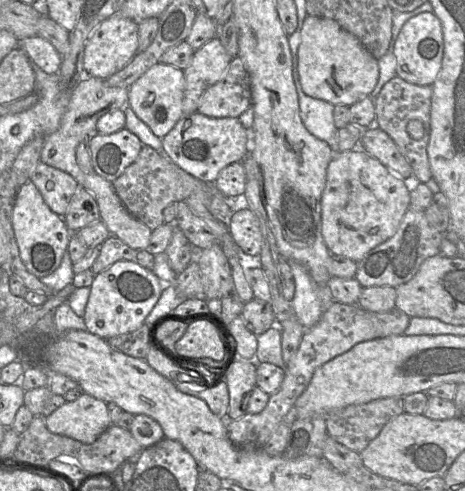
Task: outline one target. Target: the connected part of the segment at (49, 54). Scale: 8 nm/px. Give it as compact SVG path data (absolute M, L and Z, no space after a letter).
M39 35L26 37L19 41L19 46L30 60L47 74L56 74L60 70L62 55L46 39Z

